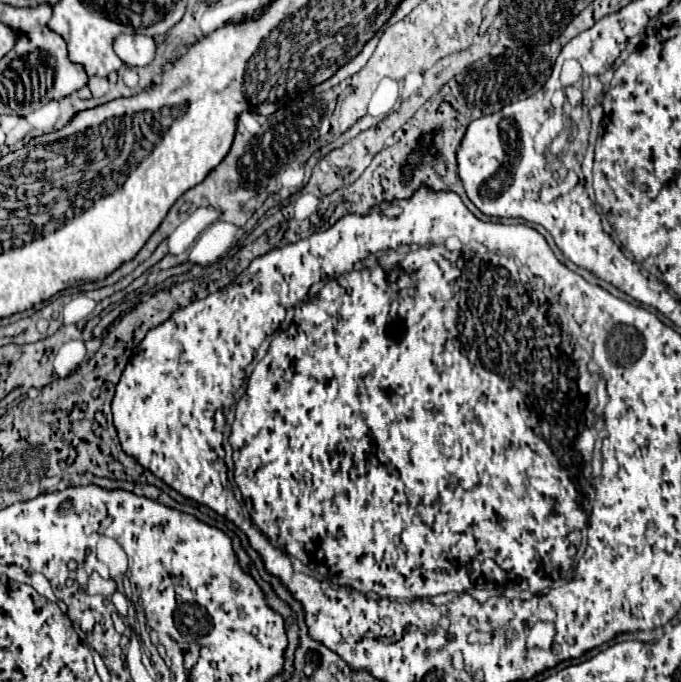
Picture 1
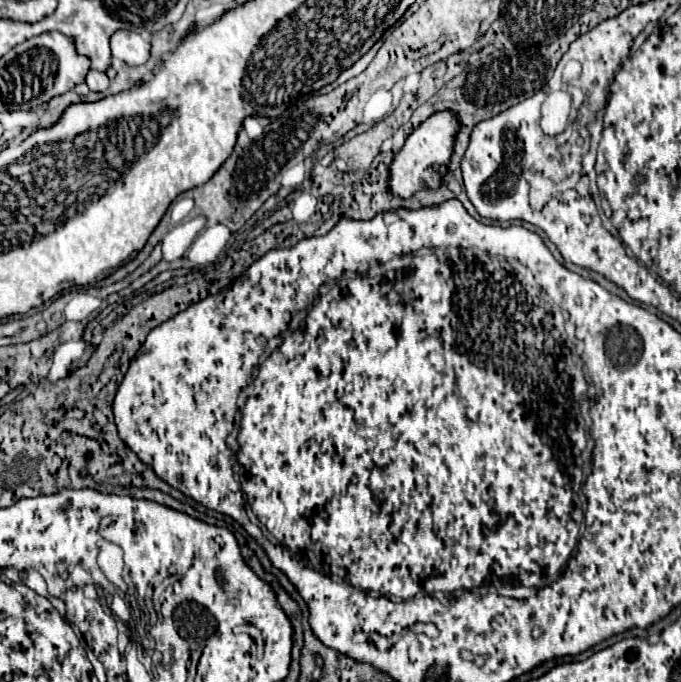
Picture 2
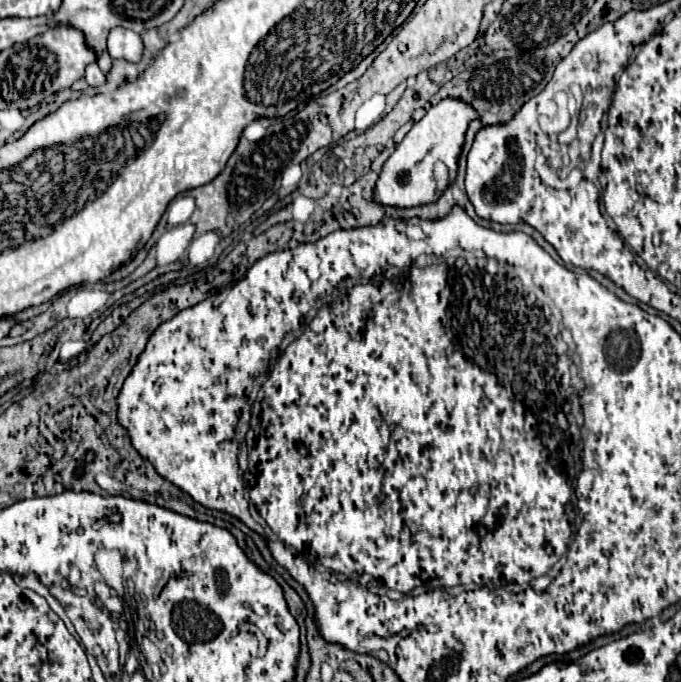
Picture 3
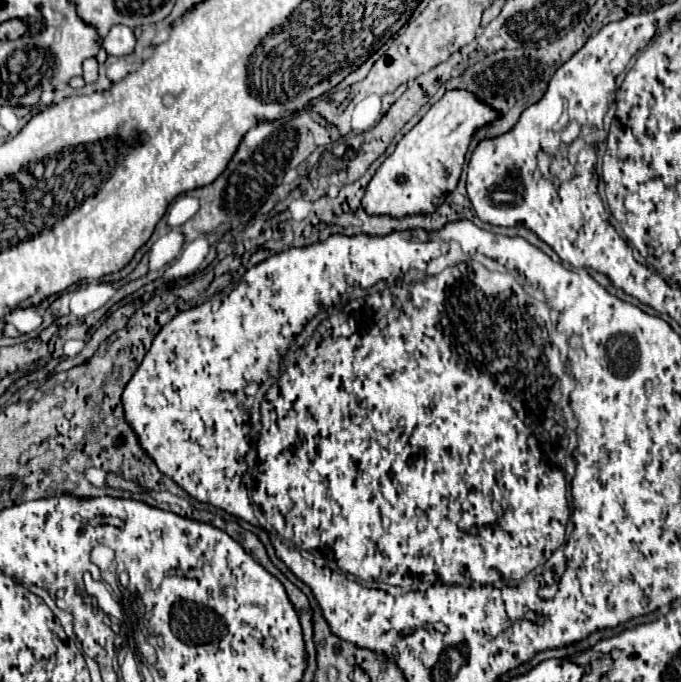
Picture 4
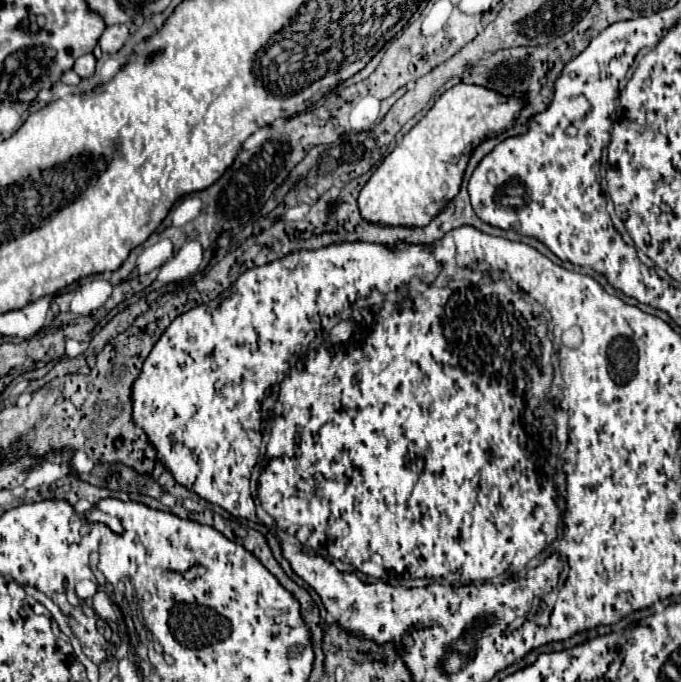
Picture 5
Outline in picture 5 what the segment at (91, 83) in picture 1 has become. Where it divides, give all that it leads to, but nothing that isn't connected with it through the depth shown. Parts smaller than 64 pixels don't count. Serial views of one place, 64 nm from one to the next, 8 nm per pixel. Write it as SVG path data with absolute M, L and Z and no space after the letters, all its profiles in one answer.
M94 54L80 56L80 60L76 60L76 64L74 64L74 72L80 78L90 78L94 74Z

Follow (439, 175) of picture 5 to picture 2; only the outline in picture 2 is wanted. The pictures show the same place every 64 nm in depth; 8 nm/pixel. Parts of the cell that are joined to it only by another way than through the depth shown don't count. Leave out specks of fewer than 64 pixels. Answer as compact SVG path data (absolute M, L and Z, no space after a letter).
M444 108L434 112L430 118L426 118L404 142L400 152L390 162L388 170L388 192L390 196L408 200L412 198L420 188L434 188L438 186L438 178L434 176L432 164L442 164L448 168L448 160L452 158L452 144L456 140L456 132L460 132L460 120L452 108Z

